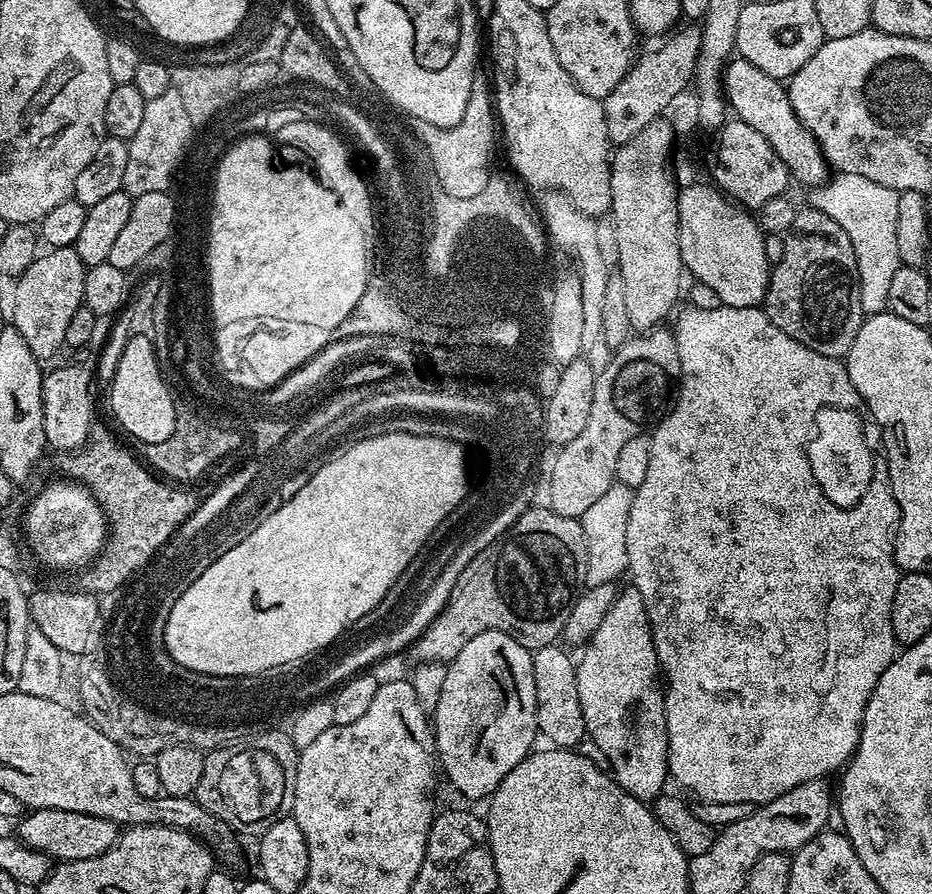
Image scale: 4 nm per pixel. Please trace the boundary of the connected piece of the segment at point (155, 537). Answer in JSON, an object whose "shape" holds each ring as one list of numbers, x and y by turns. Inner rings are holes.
{"shape":[[100,422,93,423,92,429,88,431,88,440,80,448,75,449,71,454,64,454,59,457,60,464,69,472,69,477,75,478,80,484,85,486,97,500,98,506,104,512,105,522,107,524,107,536,104,539,104,546,99,556,92,561,90,566,85,567,79,573,78,582,86,584,89,588,106,589,112,588,112,585,120,583,132,572,137,565,143,564,148,557,148,544,157,544,159,548,170,539,172,528,187,516,192,508,193,491,187,490,176,492,162,487,162,484,156,484,155,480,150,478,147,467,139,459,135,460,122,445,116,441,116,436]]}

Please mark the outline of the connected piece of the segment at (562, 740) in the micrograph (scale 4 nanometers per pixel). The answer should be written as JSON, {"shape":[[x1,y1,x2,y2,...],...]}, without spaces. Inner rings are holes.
{"shape":[[559,643,547,644,532,652,533,672,534,672,534,691,537,695,537,726,541,737,549,745,557,748,575,749,580,741,585,739,584,719,582,718,582,702,578,702,578,678,576,677,577,661,568,657,569,649,560,648]]}

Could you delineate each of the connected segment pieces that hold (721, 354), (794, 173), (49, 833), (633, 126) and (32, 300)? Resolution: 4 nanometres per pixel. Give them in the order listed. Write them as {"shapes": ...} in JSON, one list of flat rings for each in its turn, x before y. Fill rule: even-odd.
{"shapes":[[[684,306,679,309,680,317,676,320,674,335,678,346,678,362,680,363,680,379,678,391,674,397,674,403,668,409,666,415,651,429,650,435,652,445,650,446,650,466,646,469,646,478,642,486,638,486,632,494,632,505,630,506,630,518,626,521,626,558,628,559,627,575,632,576,631,587,642,594,642,602,646,606,648,621,652,627,654,646,658,654,658,662,663,679,666,681,664,688,664,709,666,710,666,734,668,735,668,771,673,781,677,780,686,791,689,797,697,796,695,799,701,804,706,802,750,802,754,806,769,804,774,798,786,794,786,790,794,790,794,786,802,786,802,782,811,780,822,780,831,777,831,772,843,769,856,753,856,747,860,741,860,727,862,718,866,714,866,706,870,702,870,694,874,686,878,686,878,678,882,678,884,671,892,665,892,661,898,655,898,645,894,626,892,625,892,607,894,606,894,590,901,578,901,571,896,567,896,559,892,553,894,543,893,528,828,528,828,499,826,490,822,489,812,472,808,471,808,516,802,514,804,508,800,508,800,500,796,500,796,458,800,456,800,444,804,444,804,432,808,432,808,420,812,420,812,412,820,408,820,404,826,408,846,408,854,410,858,406,864,406,864,400,854,390,854,382,850,382,845,361,835,356,823,356,810,346,802,346,802,342,794,342,790,334,782,334,774,322,764,313,763,307,754,308,730,308,721,306,718,310,698,310,691,306]],[[733,58,724,65,722,77,727,103,738,111,738,118,746,126,754,126,762,138,766,138,774,152,783,160,791,179,806,184,808,188,819,187,830,174,830,166,817,140,804,126,788,98,785,85,768,74,762,74,758,66,739,58]],[[37,808,19,821,18,839,27,848,36,848,56,862,94,858,116,844,118,825,113,820,94,818,90,814,78,814,70,810]],[[688,22,683,25,684,32,673,31,670,38,657,52,648,52,644,57,641,55,639,59,633,63,628,69,628,73,622,78,622,82,618,82,618,86,614,86,614,90,610,90,610,94,604,97,602,103,604,106,604,122,608,131,609,141,613,145,619,146,628,144,642,130,646,130,646,126,653,124,656,119,665,115,664,111,672,104,672,99,683,90,684,87,693,83,696,74,696,59,698,58,698,50,702,46,702,27,699,23]],[[75,247,70,248,48,248,37,255,36,261,27,268,22,275,15,277,16,289,12,292,12,320,11,327,22,334,26,340,26,346,36,355,37,360,47,362,59,348,65,347,66,329,74,314,84,303,84,287,86,286,86,269,82,258,78,258]]]}

